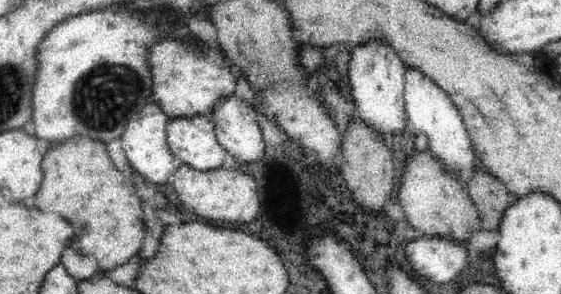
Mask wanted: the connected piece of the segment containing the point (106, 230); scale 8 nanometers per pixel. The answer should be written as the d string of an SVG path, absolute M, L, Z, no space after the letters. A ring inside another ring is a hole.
M83 135L55 143L43 157L45 179L37 191L35 207L51 209L71 221L77 229L73 247L81 255L91 256L108 273L141 251L146 225L139 196L131 191L132 180L116 169L106 149L106 143Z

